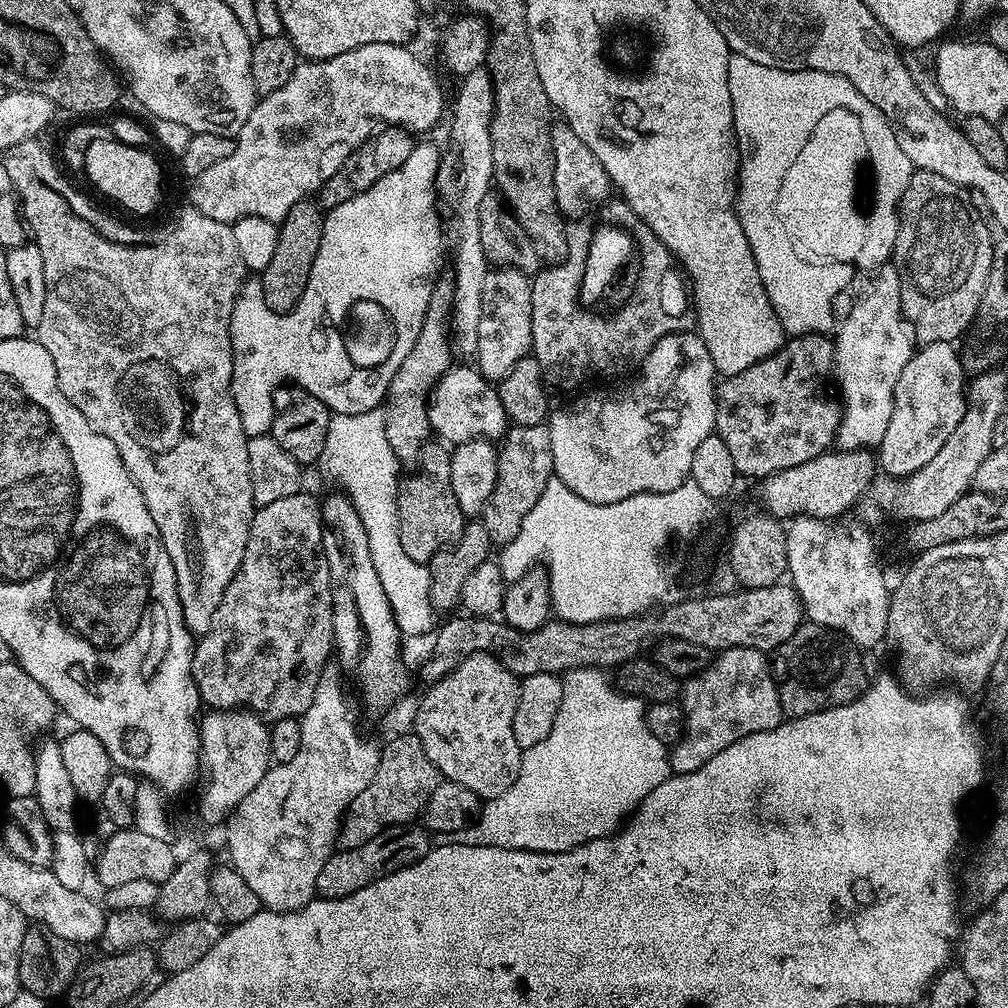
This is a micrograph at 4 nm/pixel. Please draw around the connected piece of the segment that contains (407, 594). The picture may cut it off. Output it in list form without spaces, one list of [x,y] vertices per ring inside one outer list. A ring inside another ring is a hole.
[[[383,407],[375,408],[374,410],[366,410],[362,414],[335,414],[332,417],[330,426],[326,430],[326,446],[322,446],[322,454],[318,461],[318,468],[321,468],[330,479],[336,483],[335,487],[344,495],[350,498],[350,502],[354,506],[354,510],[358,512],[358,518],[362,520],[362,526],[366,526],[366,538],[370,542],[370,558],[374,562],[374,570],[378,570],[378,578],[382,582],[382,590],[386,590],[386,598],[392,607],[394,620],[398,626],[401,637],[408,638],[408,636],[424,636],[433,631],[438,624],[438,613],[432,606],[432,599],[430,598],[430,574],[428,573],[427,564],[419,564],[414,562],[414,558],[410,558],[410,554],[406,554],[406,550],[402,550],[402,538],[398,538],[398,490],[400,489],[400,481],[402,479],[402,462],[394,454],[394,446],[390,446],[390,438],[386,438],[386,418],[384,417]]]

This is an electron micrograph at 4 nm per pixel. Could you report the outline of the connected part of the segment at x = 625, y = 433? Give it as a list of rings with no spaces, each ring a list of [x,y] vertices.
[[[695,331],[672,332],[669,336],[661,338],[650,350],[650,354],[644,359],[644,363],[640,365],[632,378],[633,380],[629,384],[620,384],[617,388],[600,388],[597,392],[586,393],[585,396],[580,396],[577,400],[562,405],[557,412],[555,409],[546,421],[550,430],[550,450],[554,454],[552,471],[555,479],[562,481],[566,486],[570,486],[570,490],[574,490],[574,494],[578,494],[578,498],[586,498],[586,502],[609,504],[610,502],[622,502],[622,498],[630,498],[634,494],[642,494],[643,492],[662,494],[670,490],[678,490],[678,486],[682,486],[685,480],[691,477],[694,450],[698,450],[698,445],[707,436],[715,433],[718,373],[710,358],[710,350],[706,350],[702,338]]]

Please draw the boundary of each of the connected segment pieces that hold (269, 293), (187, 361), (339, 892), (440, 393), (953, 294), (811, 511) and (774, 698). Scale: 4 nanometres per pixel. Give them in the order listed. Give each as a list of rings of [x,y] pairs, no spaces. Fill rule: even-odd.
[[[315,199],[299,200],[286,214],[286,218],[279,221],[278,246],[274,246],[274,258],[270,258],[270,266],[262,273],[264,285],[264,306],[269,312],[291,312],[306,290],[306,282],[310,278],[310,270],[314,266],[314,258],[318,258],[318,246],[322,238],[322,226],[325,213]]]
[[[36,138],[23,140],[18,142],[18,146],[7,148],[2,156],[6,174],[10,174],[16,194],[20,197],[26,227],[42,254],[42,270],[46,272],[46,306],[42,306],[42,322],[34,329],[34,336],[42,346],[46,346],[46,354],[54,358],[56,384],[62,394],[70,398],[72,405],[86,417],[88,425],[95,432],[102,433],[106,438],[110,438],[110,442],[114,442],[130,478],[134,478],[134,482],[142,490],[146,510],[150,510],[150,518],[154,518],[154,526],[158,526],[158,534],[162,538],[162,546],[166,546],[166,554],[170,554],[170,562],[174,562],[176,589],[182,606],[184,625],[193,637],[199,638],[210,630],[214,622],[214,610],[218,610],[222,594],[226,594],[226,586],[230,586],[234,574],[238,574],[238,566],[242,566],[242,554],[246,554],[252,513],[257,507],[250,486],[250,438],[242,430],[242,418],[238,418],[238,406],[234,406],[232,397],[230,318],[234,314],[234,302],[238,298],[240,287],[246,279],[242,254],[238,254],[238,242],[234,242],[232,225],[206,218],[206,214],[191,206],[185,206],[169,224],[164,224],[161,228],[131,228],[130,225],[107,216],[67,180],[68,176],[60,168],[61,173],[56,169],[57,157],[52,157],[40,142]]]
[[[397,826],[387,828],[357,848],[333,851],[326,866],[322,866],[322,871],[318,873],[316,896],[325,900],[341,900],[354,894],[354,890],[362,890],[362,886],[370,886],[370,882],[378,882],[378,878],[386,878],[386,874],[394,874],[426,858],[430,847],[428,839],[430,833],[423,826]]]
[[[453,366],[432,385],[428,393],[428,426],[441,441],[455,446],[471,440],[499,441],[510,427],[500,393],[493,381],[487,380],[475,367]]]
[[[913,171],[910,182],[906,186],[906,190],[900,199],[898,209],[898,234],[896,241],[892,247],[891,263],[895,264],[898,270],[898,278],[900,279],[900,293],[902,294],[902,310],[904,316],[914,326],[916,331],[916,343],[923,346],[933,344],[934,342],[946,342],[947,344],[959,341],[959,336],[971,326],[972,320],[977,319],[980,303],[982,302],[982,294],[986,290],[986,282],[990,278],[990,266],[992,265],[992,244],[990,242],[990,234],[984,225],[982,214],[971,204],[969,200],[969,191],[966,188],[959,188],[954,182],[950,182],[947,178],[942,178],[942,174],[930,174],[929,172]]]
[[[859,448],[853,452],[829,450],[810,462],[802,462],[802,466],[790,466],[790,470],[782,470],[773,476],[763,477],[760,484],[760,500],[763,511],[769,512],[777,518],[791,518],[793,516],[809,516],[819,520],[835,521],[843,512],[848,512],[856,502],[867,493],[868,487],[878,475],[878,460],[867,448]]]
[[[726,648],[715,653],[714,659],[696,676],[683,681],[678,703],[684,709],[682,735],[670,748],[670,768],[673,773],[693,772],[698,766],[706,766],[718,750],[726,750],[734,742],[762,730],[778,726],[784,719],[784,711],[778,698],[778,680],[772,677],[769,657],[753,648]]]

